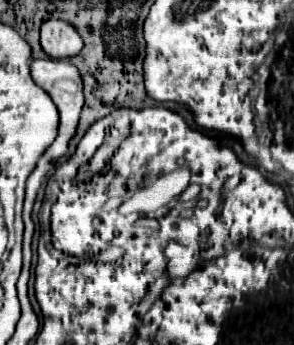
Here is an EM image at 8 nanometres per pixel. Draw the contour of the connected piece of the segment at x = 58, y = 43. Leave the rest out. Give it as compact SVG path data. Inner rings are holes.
M49 19L41 25L41 47L49 57L65 59L83 49L83 39L73 25L59 19Z

